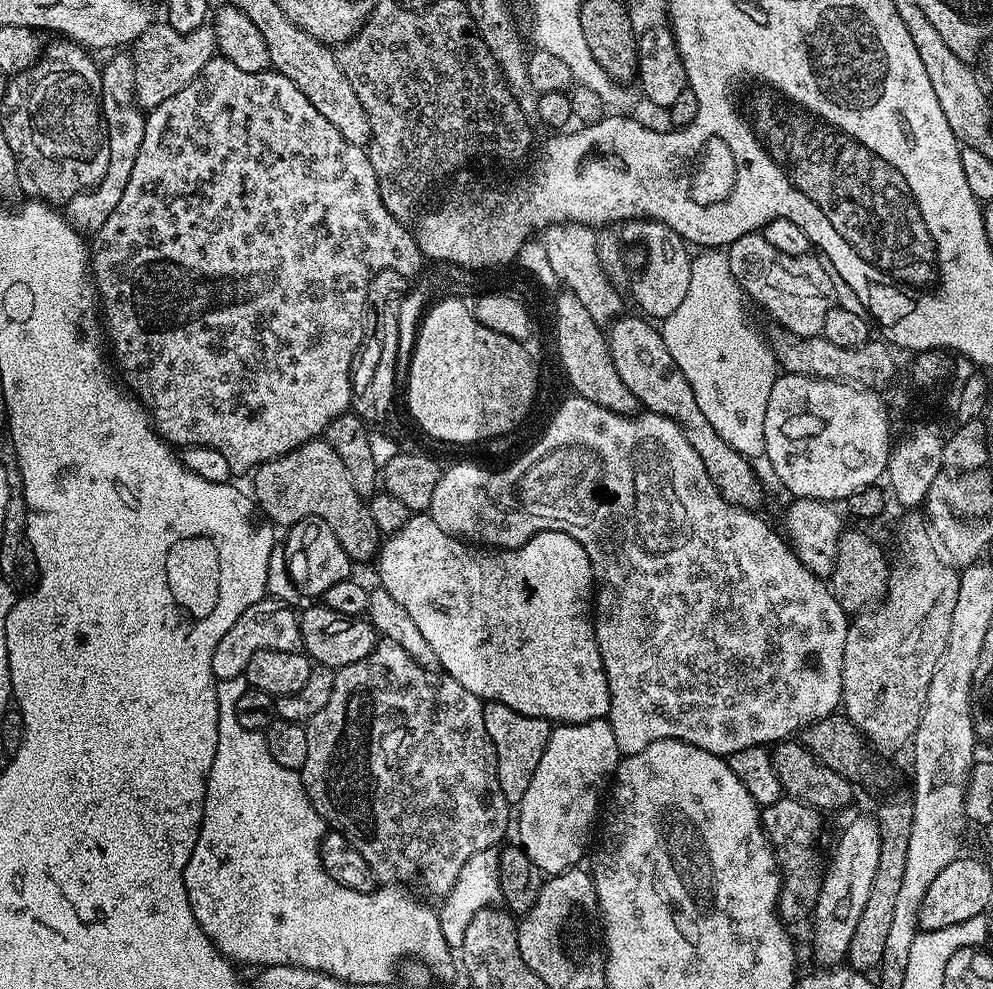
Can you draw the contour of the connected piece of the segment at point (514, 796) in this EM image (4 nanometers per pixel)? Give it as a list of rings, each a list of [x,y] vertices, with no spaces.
[[[497,700],[485,703],[484,717],[486,734],[490,734],[490,742],[494,742],[496,751],[498,786],[502,786],[502,794],[506,794],[509,805],[519,805],[522,794],[526,794],[530,786],[530,778],[534,778],[534,770],[540,768],[542,754],[546,752],[546,742],[550,738],[553,725],[542,718],[510,710],[510,706]]]

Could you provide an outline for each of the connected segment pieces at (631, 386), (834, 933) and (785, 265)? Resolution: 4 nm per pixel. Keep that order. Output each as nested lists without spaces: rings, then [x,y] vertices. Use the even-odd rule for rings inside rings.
[[[628,315],[611,321],[606,332],[614,370],[618,370],[618,378],[622,378],[626,390],[630,390],[630,394],[634,394],[634,398],[638,398],[647,411],[676,421],[682,434],[686,434],[686,442],[698,450],[698,458],[702,458],[702,466],[706,466],[714,486],[718,486],[720,493],[731,504],[749,510],[759,509],[759,504],[764,500],[764,488],[752,469],[753,461],[734,450],[734,446],[730,446],[730,442],[726,442],[726,438],[722,438],[714,426],[710,426],[706,414],[702,414],[698,401],[694,399],[690,382],[686,382],[686,374],[682,374],[682,370],[678,370],[678,362],[670,358],[670,350],[666,350],[666,342],[660,337],[660,328],[647,319],[639,320],[636,316]]]
[[[873,815],[856,817],[841,834],[834,850],[835,855],[829,866],[827,863],[823,873],[818,902],[815,903],[815,910],[810,917],[812,923],[814,922],[812,948],[821,967],[835,967],[845,961],[855,927],[858,926],[859,915],[866,906],[874,884],[880,850],[880,824]]]
[[[760,232],[738,238],[726,249],[730,270],[749,297],[768,308],[783,331],[793,336],[818,336],[824,331],[828,311],[834,307],[830,277],[815,255],[791,256],[774,250]]]

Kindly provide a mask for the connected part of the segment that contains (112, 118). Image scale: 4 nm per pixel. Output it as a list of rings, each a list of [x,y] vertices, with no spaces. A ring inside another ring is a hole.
[[[120,54],[109,55],[112,57],[106,62],[103,61],[100,70],[100,77],[102,78],[102,112],[104,122],[108,126],[108,145],[110,146],[110,162],[106,166],[106,174],[102,178],[102,182],[98,182],[86,192],[79,192],[74,198],[70,198],[62,208],[62,215],[69,226],[81,234],[95,234],[102,226],[102,222],[106,222],[106,218],[110,218],[110,214],[114,214],[114,206],[118,206],[118,202],[126,190],[126,182],[130,182],[130,174],[134,170],[138,150],[142,150],[142,134],[144,133],[146,112],[136,101],[136,63],[132,60],[131,55],[116,55]]]

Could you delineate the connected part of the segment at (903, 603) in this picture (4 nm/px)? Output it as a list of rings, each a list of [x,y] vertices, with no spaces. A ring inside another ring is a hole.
[[[908,514],[904,520],[904,529],[900,536],[904,539],[904,560],[895,561],[888,577],[888,591],[879,604],[851,617],[848,629],[846,630],[846,650],[842,654],[842,712],[852,721],[852,725],[864,735],[865,741],[877,753],[896,752],[904,743],[906,745],[913,739],[913,736],[919,726],[920,719],[926,706],[927,691],[930,689],[930,682],[934,675],[934,668],[941,658],[943,651],[947,649],[947,642],[950,638],[951,614],[954,612],[955,599],[958,598],[960,572],[957,571],[951,563],[942,559],[929,529],[926,527],[926,520],[923,515]]]

